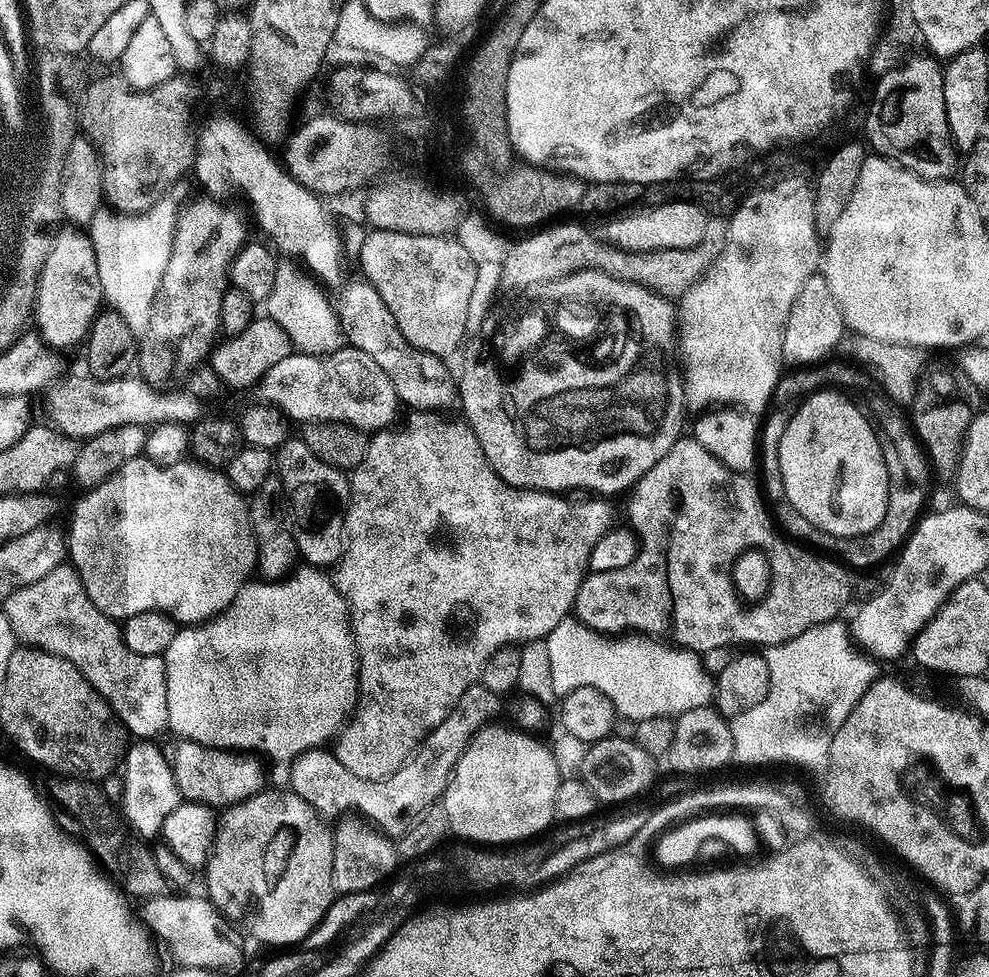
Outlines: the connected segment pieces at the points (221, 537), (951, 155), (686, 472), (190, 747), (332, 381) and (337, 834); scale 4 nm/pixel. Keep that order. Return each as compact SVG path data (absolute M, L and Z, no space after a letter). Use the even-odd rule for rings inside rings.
M141 454L127 460L114 475L103 480L97 488L87 489L83 493L84 497L72 508L72 521L66 524L68 555L71 567L80 575L86 594L90 594L90 602L94 602L98 610L102 610L117 622L143 612L166 612L181 625L191 626L212 619L232 603L233 598L251 577L248 575L253 575L256 567L256 539L252 537L252 519L248 516L249 501L229 482L227 475L216 468L219 467L209 466L192 458L179 460L176 464L157 464Z
M916 60L913 64L904 62L897 74L884 80L879 93L870 97L872 104L868 108L868 117L864 120L864 132L868 135L867 143L872 143L871 151L890 160L895 160L901 168L910 170L924 180L946 180L957 171L958 149L952 143L950 126L946 122L946 102L944 101L944 74L937 61Z
M681 438L674 446L670 446L667 454L658 458L654 466L650 466L648 473L634 485L634 491L631 493L633 496L628 504L628 516L632 519L631 527L640 538L638 557L621 570L591 571L584 577L576 595L574 612L577 619L605 634L630 629L653 638L667 638L673 645L687 648L689 652L697 654L712 652L715 648L728 648L731 644L764 646L764 620L760 620L760 603L756 602L749 608L744 608L745 601L737 595L733 600L724 600L724 604L720 604L720 600L712 600L712 584L708 584L718 582L716 596L720 596L720 584L724 584L724 590L730 590L733 588L732 568L736 560L744 552L760 552L768 560L770 572L782 572L782 568L786 568L788 598L790 586L792 598L796 598L798 594L798 610L794 614L790 612L786 622L790 632L794 634L794 630L806 631L808 622L810 628L813 628L835 621L839 617L836 615L847 606L848 595L852 592L851 586L848 585L849 569L839 559L819 560L818 557L811 556L806 549L799 548L799 543L785 539L774 527L769 509L764 509L764 504L760 501L761 493L752 492L748 484L739 488L738 485L732 484L732 480L733 473L723 464L719 464L694 438ZM712 608L720 608L720 616L708 616Z
M180 740L177 745L170 752L170 759L178 790L185 801L206 804L213 810L227 810L265 791L264 768L255 755L244 750L202 746L189 740Z
M351 346L339 348L329 356L305 356L303 354L293 354L282 358L274 370L270 370L258 385L258 392L261 392L263 399L275 404L285 412L289 421L307 422L309 420L325 420L326 422L342 422L355 428L360 428L363 432L375 434L393 427L396 415L402 411L402 405L398 394L394 390L394 382L386 378L386 370L370 358L362 350Z
M344 814L332 828L334 862L332 863L332 886L337 893L370 892L384 879L393 875L398 857L396 845L381 832L371 820L359 814ZM389 875L389 876L388 876ZM388 876L388 877L387 877Z

